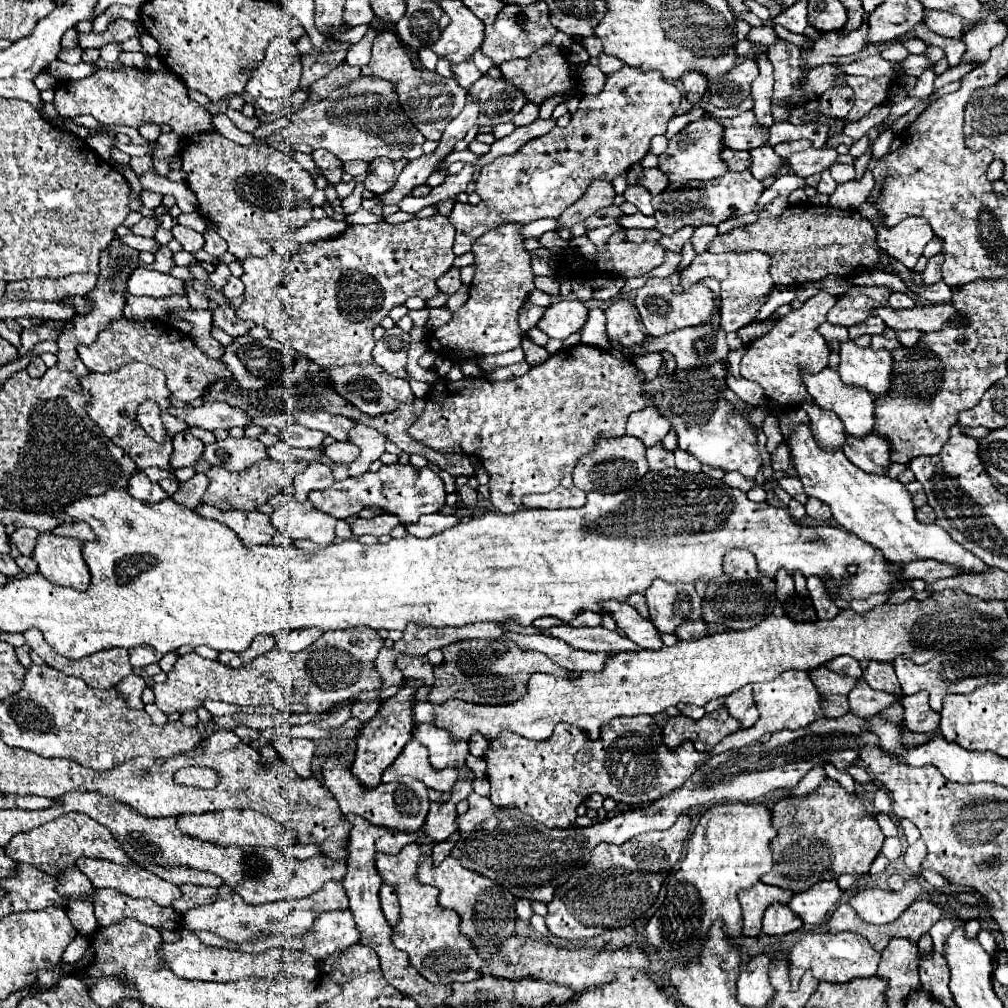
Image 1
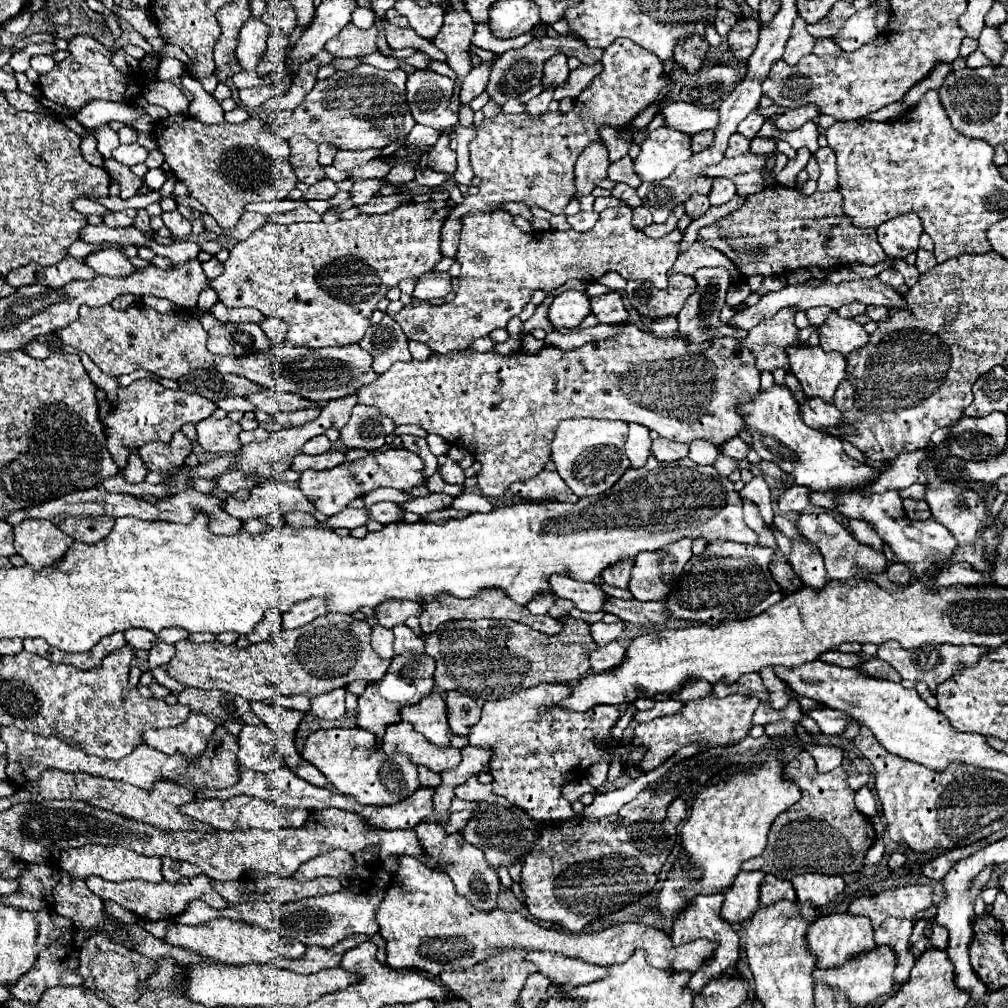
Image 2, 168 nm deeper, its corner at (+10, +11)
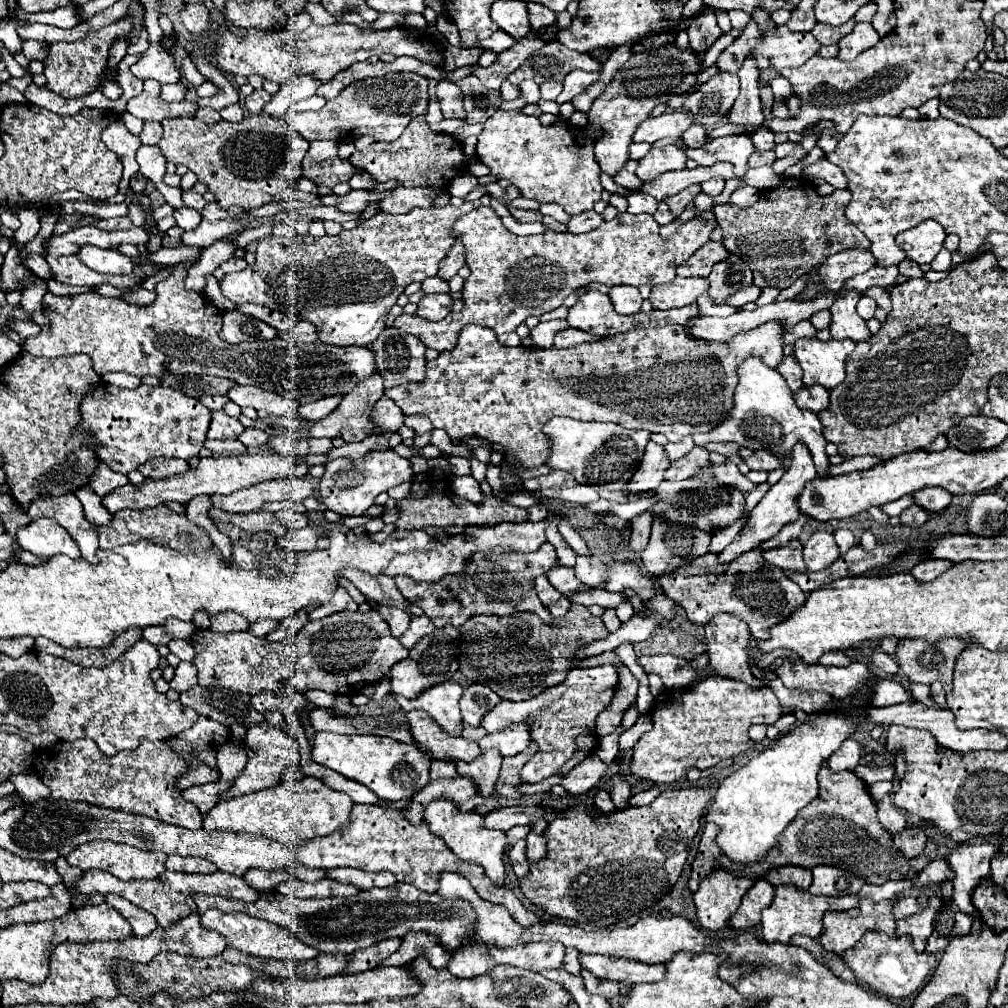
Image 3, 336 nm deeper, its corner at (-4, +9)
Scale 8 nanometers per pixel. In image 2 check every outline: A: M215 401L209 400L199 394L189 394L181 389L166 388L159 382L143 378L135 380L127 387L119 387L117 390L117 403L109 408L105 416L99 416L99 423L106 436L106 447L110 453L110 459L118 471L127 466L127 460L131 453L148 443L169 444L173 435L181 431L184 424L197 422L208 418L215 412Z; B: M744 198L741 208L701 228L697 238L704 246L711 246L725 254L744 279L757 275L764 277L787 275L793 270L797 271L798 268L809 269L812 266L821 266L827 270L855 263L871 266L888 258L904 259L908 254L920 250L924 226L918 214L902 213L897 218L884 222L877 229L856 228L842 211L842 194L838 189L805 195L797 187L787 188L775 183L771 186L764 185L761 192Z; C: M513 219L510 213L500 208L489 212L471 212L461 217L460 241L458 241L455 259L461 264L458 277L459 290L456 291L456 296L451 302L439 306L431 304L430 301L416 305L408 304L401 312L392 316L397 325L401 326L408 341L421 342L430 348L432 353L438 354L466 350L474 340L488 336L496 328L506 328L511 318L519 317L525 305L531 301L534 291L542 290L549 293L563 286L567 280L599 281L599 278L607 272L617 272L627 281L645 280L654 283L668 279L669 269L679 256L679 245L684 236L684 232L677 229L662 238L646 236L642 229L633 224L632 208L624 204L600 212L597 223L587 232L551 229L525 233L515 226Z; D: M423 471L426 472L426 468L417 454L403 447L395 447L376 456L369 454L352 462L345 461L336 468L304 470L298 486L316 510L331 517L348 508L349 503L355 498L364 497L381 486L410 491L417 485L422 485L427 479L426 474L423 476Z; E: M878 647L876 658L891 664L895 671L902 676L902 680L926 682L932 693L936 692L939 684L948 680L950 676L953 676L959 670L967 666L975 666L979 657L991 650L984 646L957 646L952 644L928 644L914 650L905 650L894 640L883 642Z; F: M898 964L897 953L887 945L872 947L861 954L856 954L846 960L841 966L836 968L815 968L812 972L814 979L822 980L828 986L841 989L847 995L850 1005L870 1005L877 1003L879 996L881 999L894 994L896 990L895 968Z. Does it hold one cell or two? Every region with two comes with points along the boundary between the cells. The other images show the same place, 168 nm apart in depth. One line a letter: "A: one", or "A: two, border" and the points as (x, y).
A: one
B: two, border (876, 229), (876, 240), (888, 257)
C: one
D: one
E: one
F: one

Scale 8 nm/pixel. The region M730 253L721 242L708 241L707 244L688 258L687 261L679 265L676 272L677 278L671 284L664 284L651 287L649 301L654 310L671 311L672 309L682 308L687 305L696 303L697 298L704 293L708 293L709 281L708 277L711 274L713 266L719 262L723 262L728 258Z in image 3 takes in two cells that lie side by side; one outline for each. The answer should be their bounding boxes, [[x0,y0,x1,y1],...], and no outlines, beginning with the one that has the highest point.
[[676,241,730,277],[649,277,708,311]]

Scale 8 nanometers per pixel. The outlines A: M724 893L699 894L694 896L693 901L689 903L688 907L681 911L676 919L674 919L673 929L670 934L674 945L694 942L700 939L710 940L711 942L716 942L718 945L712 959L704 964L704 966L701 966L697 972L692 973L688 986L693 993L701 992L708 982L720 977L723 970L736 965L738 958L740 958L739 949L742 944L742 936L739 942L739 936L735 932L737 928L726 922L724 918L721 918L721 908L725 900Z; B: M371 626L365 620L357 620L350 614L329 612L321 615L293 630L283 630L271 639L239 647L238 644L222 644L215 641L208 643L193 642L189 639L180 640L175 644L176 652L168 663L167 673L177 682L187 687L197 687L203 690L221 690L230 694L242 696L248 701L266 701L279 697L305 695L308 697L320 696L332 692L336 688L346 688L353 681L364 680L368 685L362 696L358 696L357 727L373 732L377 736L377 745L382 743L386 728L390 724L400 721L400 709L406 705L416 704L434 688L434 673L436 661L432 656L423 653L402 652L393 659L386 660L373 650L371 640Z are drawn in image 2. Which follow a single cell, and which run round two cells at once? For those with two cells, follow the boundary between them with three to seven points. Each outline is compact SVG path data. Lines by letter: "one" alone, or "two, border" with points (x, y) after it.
A: one
B: two, border (390, 661), (386, 671), (379, 679), (367, 683)

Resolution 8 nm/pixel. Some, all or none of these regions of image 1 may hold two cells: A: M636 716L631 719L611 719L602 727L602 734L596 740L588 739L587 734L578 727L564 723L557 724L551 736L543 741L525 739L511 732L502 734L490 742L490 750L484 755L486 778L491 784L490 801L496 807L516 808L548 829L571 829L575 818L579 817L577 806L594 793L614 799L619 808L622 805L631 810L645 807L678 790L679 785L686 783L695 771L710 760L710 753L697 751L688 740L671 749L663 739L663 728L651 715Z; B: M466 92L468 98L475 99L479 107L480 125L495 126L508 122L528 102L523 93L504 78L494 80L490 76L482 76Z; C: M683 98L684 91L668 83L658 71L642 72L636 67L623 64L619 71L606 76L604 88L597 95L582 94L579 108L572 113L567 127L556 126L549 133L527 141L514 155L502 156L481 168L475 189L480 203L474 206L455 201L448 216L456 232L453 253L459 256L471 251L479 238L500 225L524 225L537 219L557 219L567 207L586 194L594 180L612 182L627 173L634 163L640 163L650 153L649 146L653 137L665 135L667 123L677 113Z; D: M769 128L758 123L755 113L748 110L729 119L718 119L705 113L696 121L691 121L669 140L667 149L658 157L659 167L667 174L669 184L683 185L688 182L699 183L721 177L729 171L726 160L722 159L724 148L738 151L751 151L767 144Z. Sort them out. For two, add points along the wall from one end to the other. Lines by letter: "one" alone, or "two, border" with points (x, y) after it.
A: one
B: one
C: one
D: two, border (721, 119), (720, 121), (725, 128), (724, 143), (726, 147)

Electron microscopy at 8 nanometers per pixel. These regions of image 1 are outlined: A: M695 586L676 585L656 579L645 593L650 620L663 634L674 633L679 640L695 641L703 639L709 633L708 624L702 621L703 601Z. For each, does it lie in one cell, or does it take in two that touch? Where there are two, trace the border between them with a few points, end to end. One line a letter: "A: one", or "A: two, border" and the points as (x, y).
A: two, border (701, 620), (683, 622), (674, 632)

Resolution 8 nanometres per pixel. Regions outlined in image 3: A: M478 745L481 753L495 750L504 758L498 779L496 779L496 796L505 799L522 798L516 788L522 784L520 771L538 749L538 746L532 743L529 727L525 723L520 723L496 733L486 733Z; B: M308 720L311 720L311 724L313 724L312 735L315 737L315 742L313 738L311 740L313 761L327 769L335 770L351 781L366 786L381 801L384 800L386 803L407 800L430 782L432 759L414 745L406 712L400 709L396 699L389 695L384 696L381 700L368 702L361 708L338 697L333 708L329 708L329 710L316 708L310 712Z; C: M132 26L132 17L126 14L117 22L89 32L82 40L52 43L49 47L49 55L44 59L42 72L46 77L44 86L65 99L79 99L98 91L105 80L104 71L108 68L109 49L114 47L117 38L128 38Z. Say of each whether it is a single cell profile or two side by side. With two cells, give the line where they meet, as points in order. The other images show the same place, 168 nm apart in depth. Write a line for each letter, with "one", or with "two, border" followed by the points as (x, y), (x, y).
A: two, border (531, 743), (518, 753), (507, 756), (504, 759)
B: two, border (313, 732), (333, 731), (343, 734), (384, 735), (413, 744)
C: one

